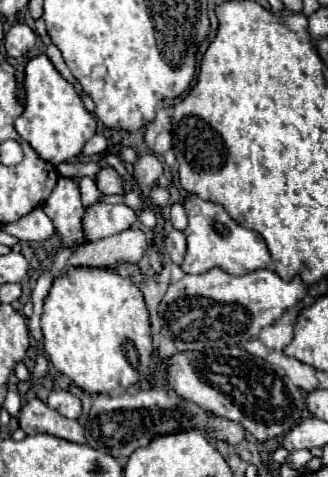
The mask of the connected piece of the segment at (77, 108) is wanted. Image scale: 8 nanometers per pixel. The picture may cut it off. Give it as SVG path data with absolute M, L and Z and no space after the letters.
M46 54L30 58L24 66L26 104L22 116L16 120L18 134L42 156L46 162L58 166L76 158L84 142L96 132L96 118L84 108L74 86L66 82L54 68Z

